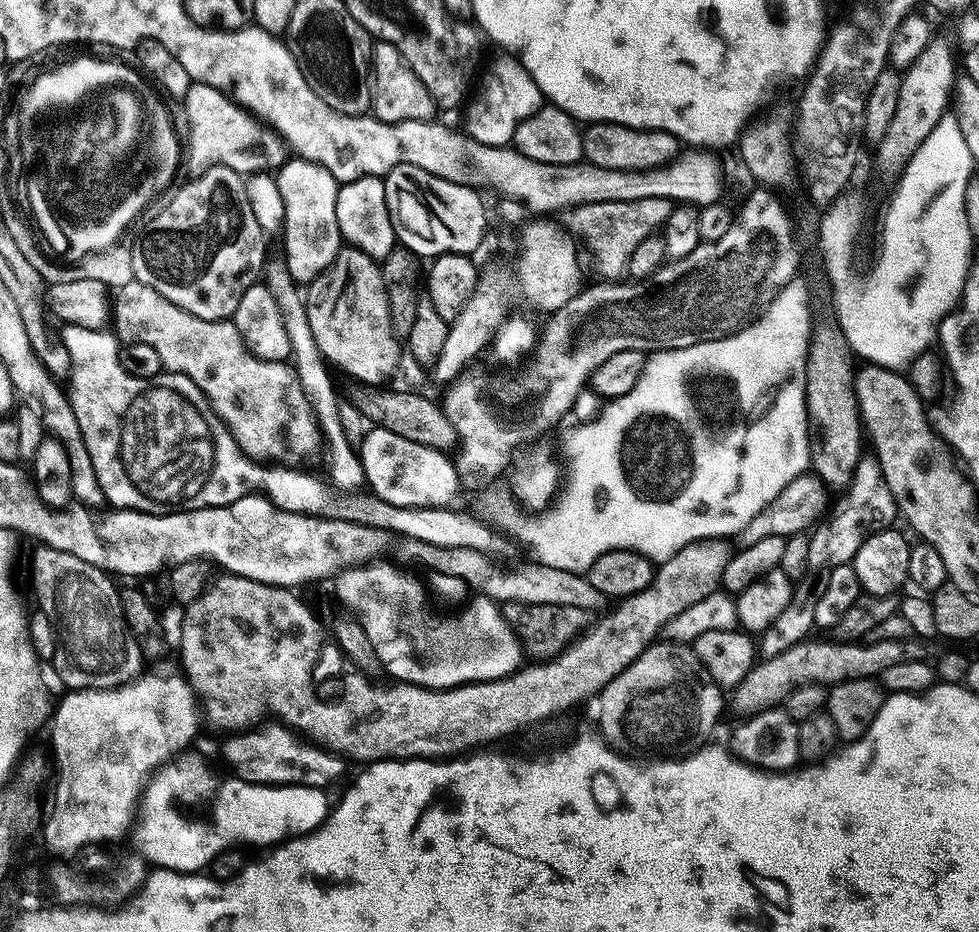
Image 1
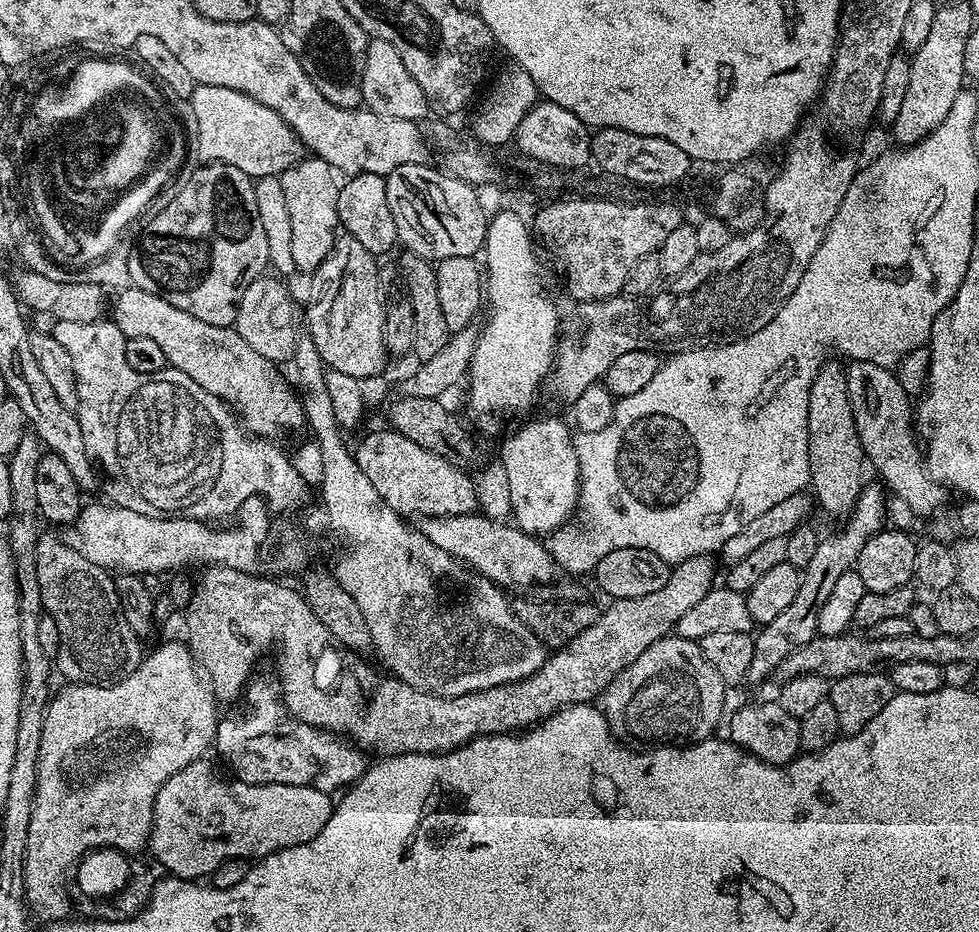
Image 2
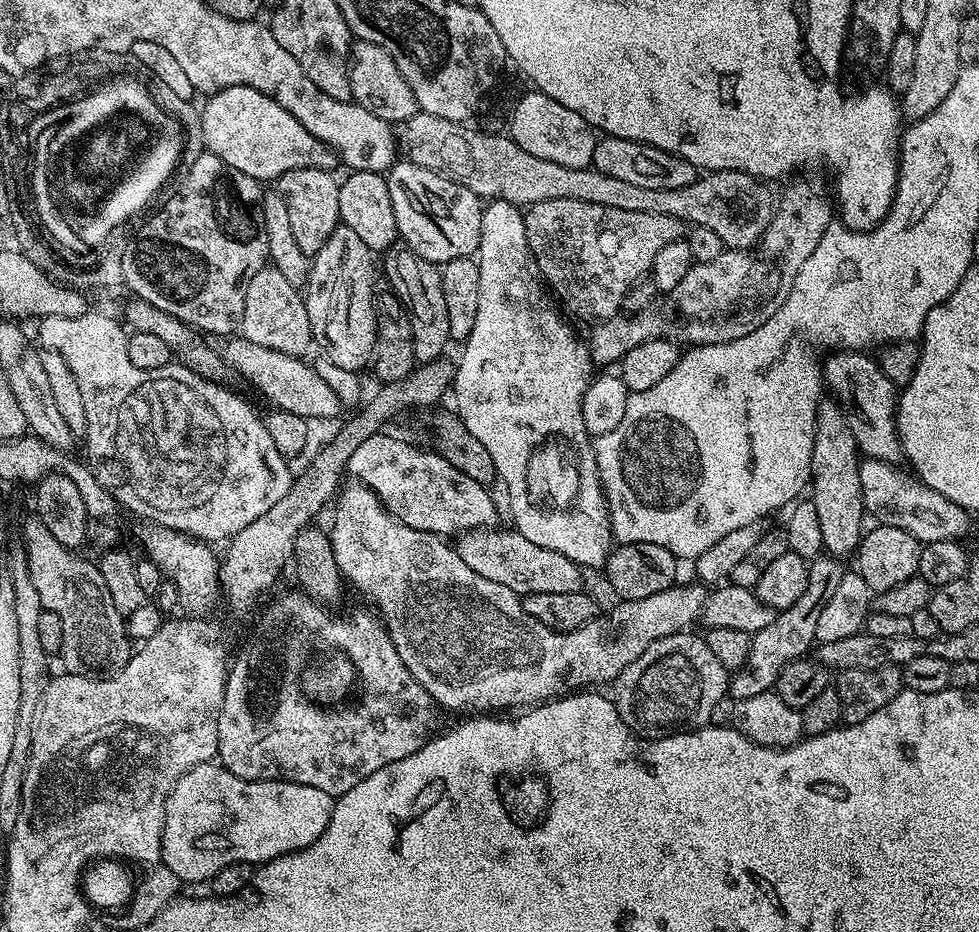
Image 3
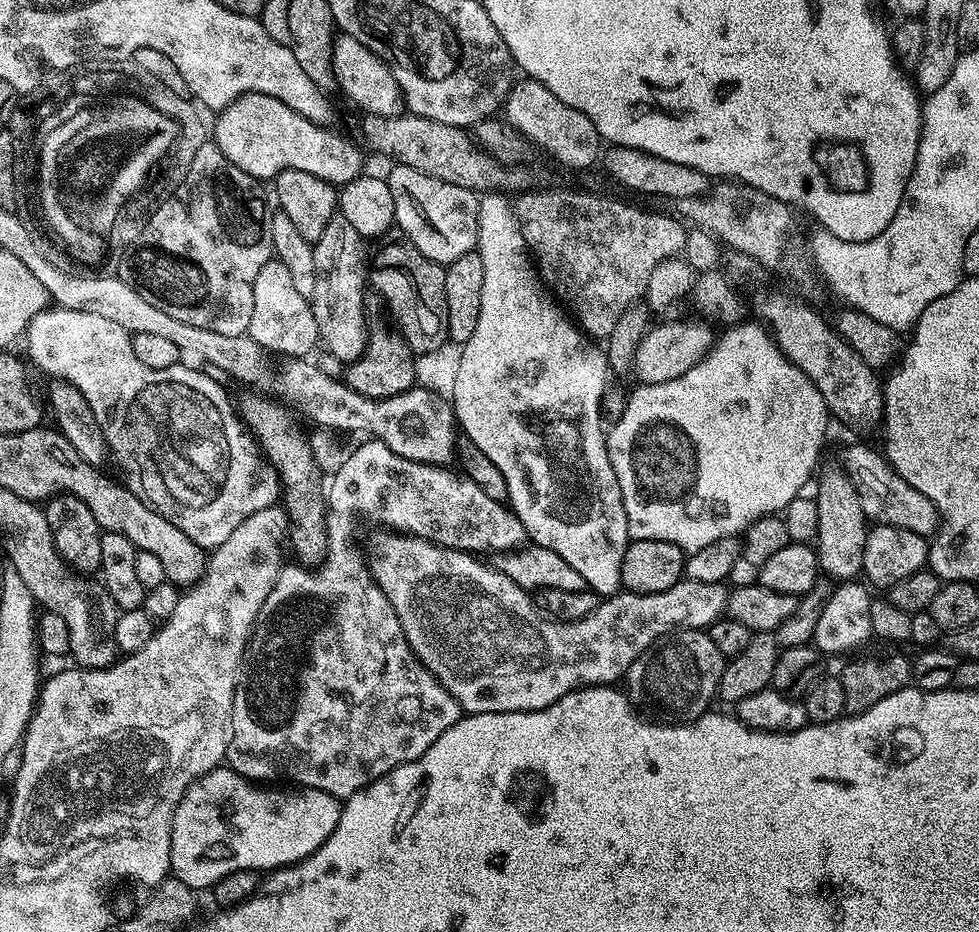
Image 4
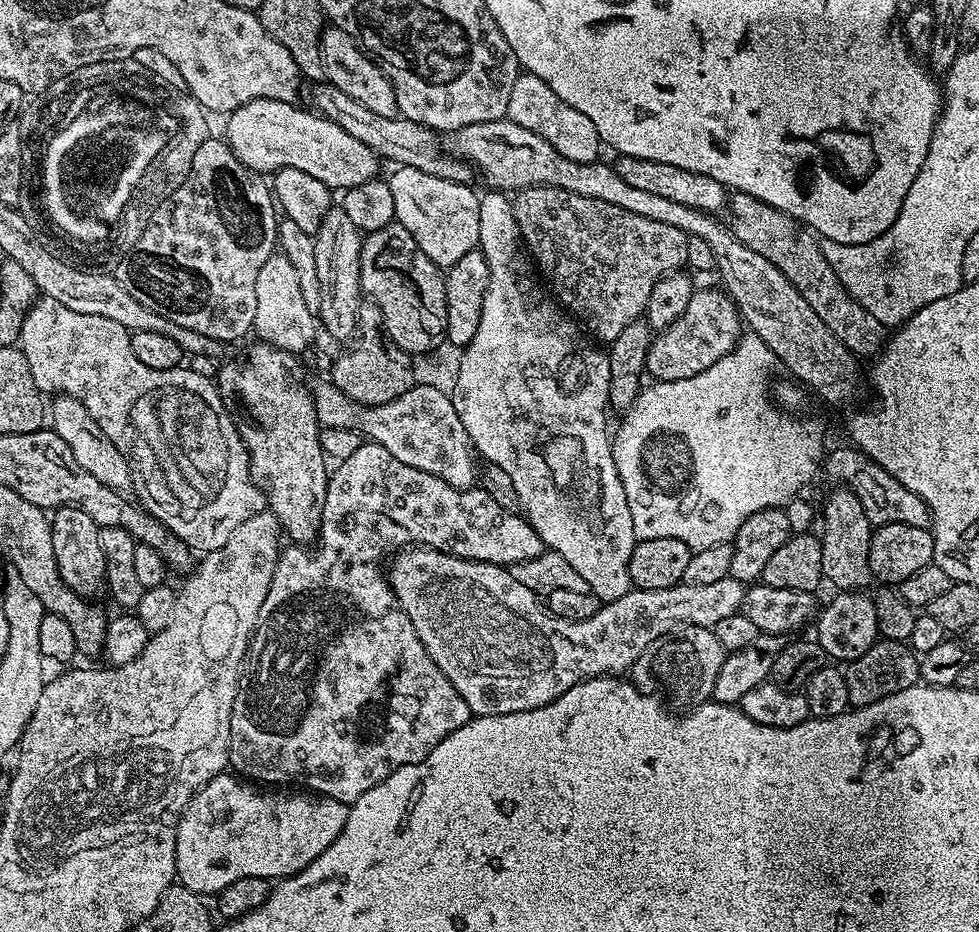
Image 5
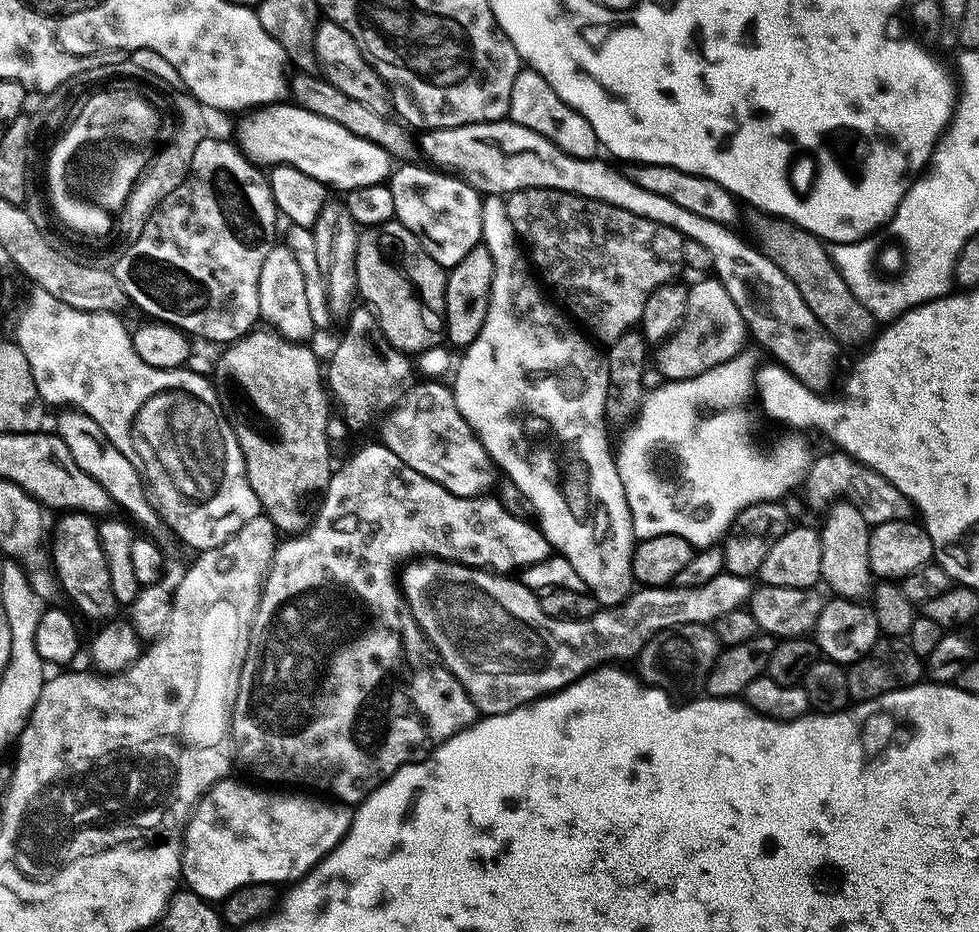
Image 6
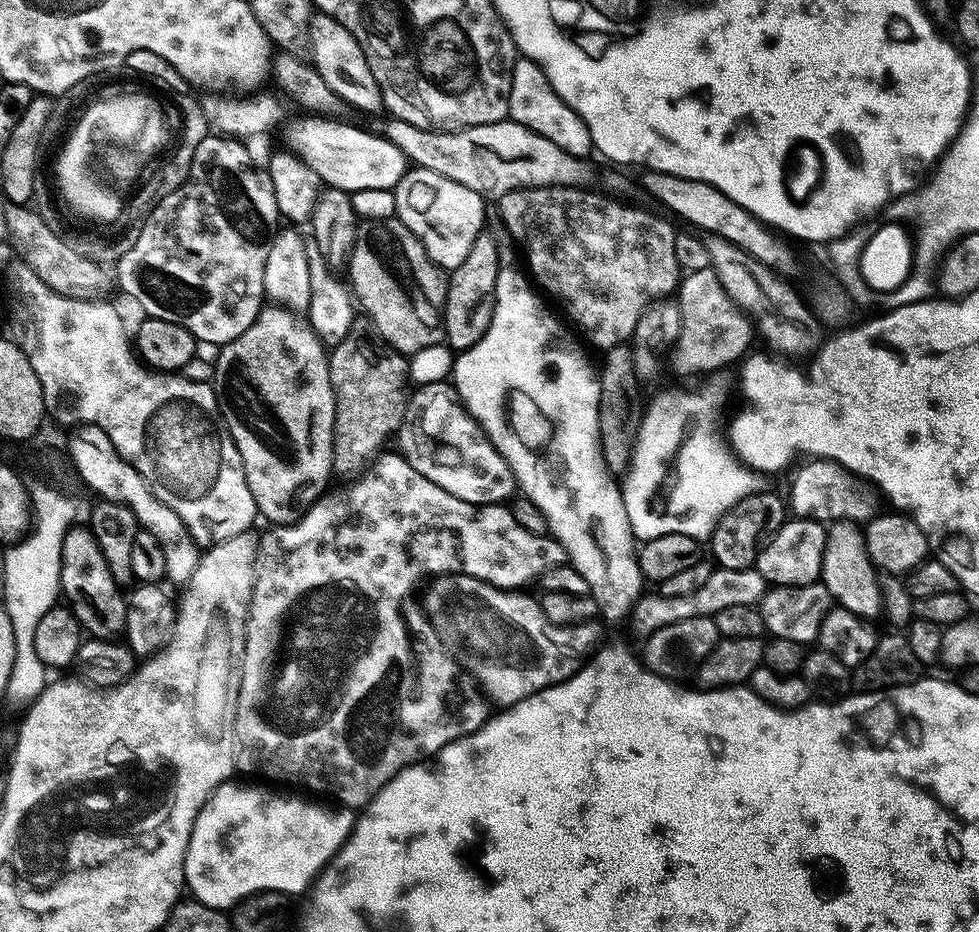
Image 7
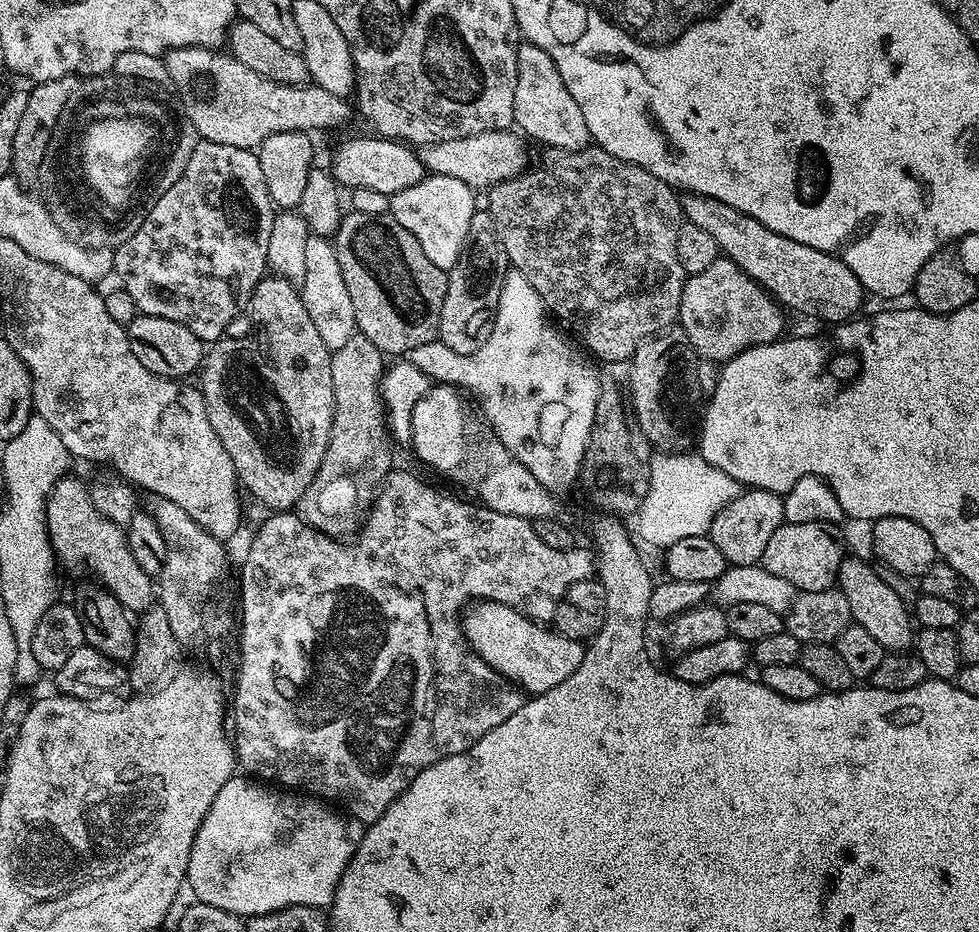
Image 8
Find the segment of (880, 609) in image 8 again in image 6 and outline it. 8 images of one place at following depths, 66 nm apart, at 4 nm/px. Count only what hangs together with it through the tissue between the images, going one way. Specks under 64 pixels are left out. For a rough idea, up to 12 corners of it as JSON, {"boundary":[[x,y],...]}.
{"boundary":[[852,502],[818,531],[823,583],[860,602],[871,593],[870,525]]}

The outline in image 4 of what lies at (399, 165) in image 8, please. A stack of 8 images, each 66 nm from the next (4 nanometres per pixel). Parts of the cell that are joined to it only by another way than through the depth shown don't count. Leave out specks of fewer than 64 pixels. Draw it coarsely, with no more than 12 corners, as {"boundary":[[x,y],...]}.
{"boundary":[[278,98],[219,109],[214,142],[258,182],[306,170],[333,186],[360,152]]}

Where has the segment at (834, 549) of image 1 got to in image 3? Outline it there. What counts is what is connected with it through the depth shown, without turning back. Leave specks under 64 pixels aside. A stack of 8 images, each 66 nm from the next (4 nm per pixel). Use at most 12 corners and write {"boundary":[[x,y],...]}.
{"boundary":[[827,554],[808,566],[802,598],[752,633],[731,673],[733,701],[773,691],[807,657],[822,606],[846,571]]}

